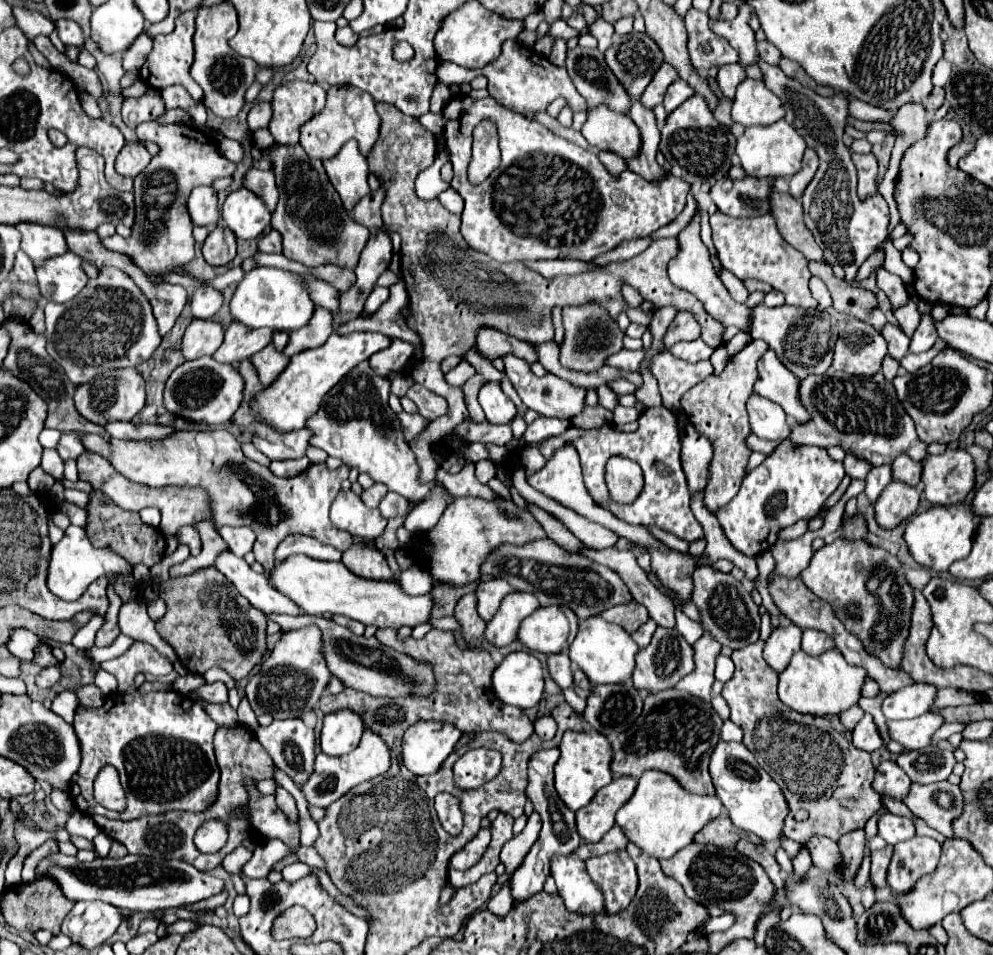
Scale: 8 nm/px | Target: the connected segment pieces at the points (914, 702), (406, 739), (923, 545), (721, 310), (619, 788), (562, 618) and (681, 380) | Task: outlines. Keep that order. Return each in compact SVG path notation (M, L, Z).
M931 684L905 686L883 700L883 714L887 720L917 718L933 708L937 688Z
M417 722L403 736L403 764L417 776L435 774L453 752L461 732L451 724Z
M965 504L933 506L923 514L915 514L907 522L903 538L917 564L931 568L935 572L947 572L947 568L955 560L961 560L971 552L975 530L977 530L977 518L975 518L971 506L965 506Z
M699 214L693 218L693 222L677 238L679 238L679 254L669 264L671 282L675 286L691 292L695 298L699 298L703 302L703 306L707 308L707 314L711 314L713 318L719 318L719 322L723 322L725 328L737 326L741 332L751 334L751 310L749 310L749 306L737 304L729 296L729 292L725 290L723 282L719 280L719 276L713 270L713 264L711 264L711 258L709 258L709 250L705 248L705 244L699 238Z
M619 776L605 788L601 788L593 800L575 812L577 830L585 842L599 842L607 830L615 824L615 812L633 796L637 780L631 776Z
M567 606L537 608L521 622L517 638L531 652L565 652L577 634L578 622L573 610Z
M665 350L653 358L651 372L659 382L661 396L665 396L665 406L669 410L675 410L675 406L679 406L681 396L689 390L687 384L695 386L697 382L709 376L709 360L691 364L685 360L677 360L669 354L669 350Z

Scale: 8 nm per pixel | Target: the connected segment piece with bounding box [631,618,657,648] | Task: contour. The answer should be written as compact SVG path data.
M649 618L639 630L635 630L635 632L631 632L631 638L639 644L639 648L645 648L649 642L651 642L651 636L653 636L653 632L655 632L655 628L657 628L657 624L655 624L655 620L653 618Z

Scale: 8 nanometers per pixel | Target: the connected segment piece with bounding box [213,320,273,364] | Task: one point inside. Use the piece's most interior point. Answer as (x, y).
(240, 343)

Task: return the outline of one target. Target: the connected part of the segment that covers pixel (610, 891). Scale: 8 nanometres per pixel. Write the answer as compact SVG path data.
M609 852L587 862L589 876L603 888L607 914L619 914L625 910L637 892L635 864L627 852Z

